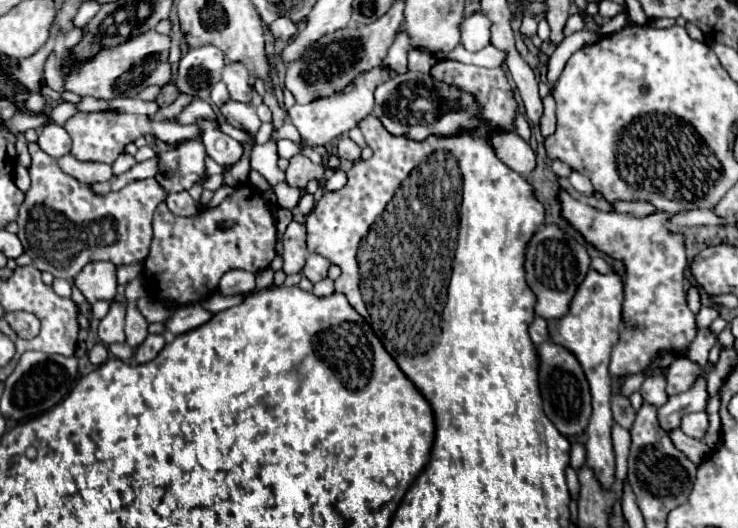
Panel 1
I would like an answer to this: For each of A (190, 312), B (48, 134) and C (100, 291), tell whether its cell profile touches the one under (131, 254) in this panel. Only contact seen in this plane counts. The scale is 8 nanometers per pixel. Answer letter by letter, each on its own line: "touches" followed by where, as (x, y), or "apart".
A: apart
B: touches (45, 151)
C: touches (94, 261)

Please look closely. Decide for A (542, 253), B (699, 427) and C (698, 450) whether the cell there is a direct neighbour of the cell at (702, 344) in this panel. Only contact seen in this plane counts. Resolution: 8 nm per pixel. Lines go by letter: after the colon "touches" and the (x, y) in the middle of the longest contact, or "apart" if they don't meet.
A: apart
B: apart
C: apart

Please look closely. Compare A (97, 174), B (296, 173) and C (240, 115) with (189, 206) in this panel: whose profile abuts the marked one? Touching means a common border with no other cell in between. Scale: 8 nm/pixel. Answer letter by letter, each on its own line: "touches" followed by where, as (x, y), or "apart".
A: apart
B: apart
C: apart

